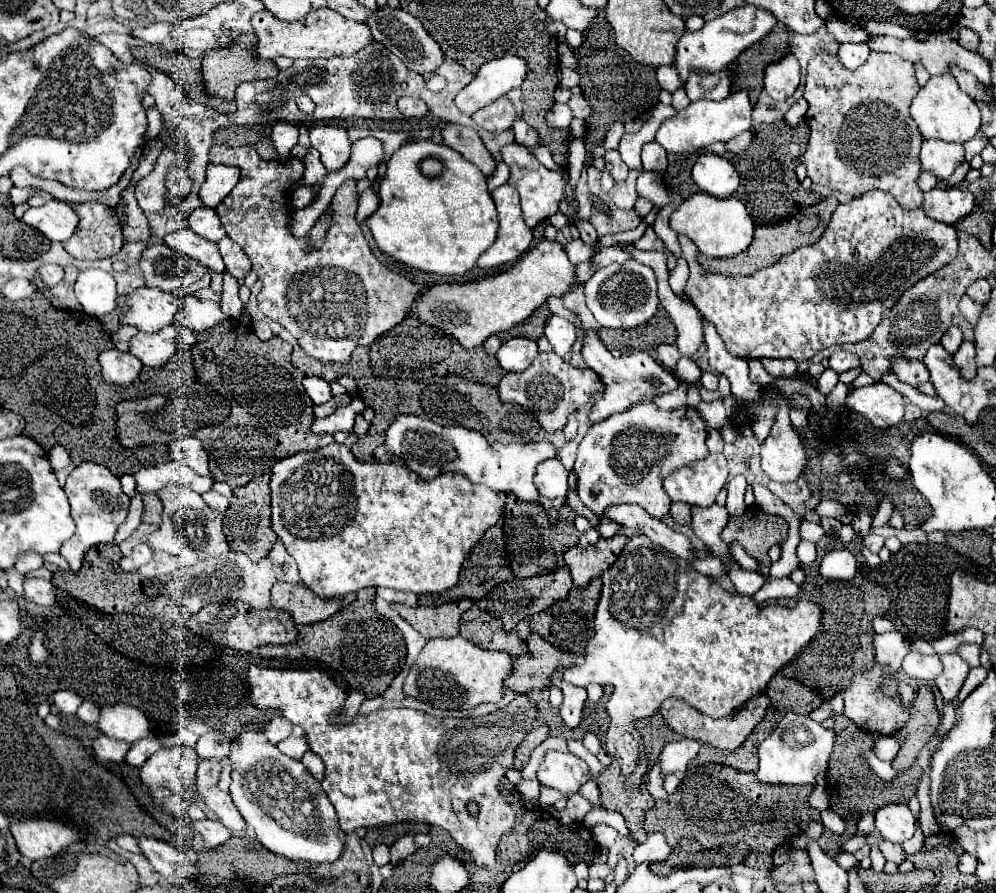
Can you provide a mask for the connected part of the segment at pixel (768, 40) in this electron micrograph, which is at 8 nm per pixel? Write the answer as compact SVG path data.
M778 23L760 43L754 43L746 51L742 51L742 55L736 59L738 71L734 77L732 91L746 89L750 93L750 101L756 103L758 93L764 87L764 69L770 63L780 61L788 53L788 27L784 23Z

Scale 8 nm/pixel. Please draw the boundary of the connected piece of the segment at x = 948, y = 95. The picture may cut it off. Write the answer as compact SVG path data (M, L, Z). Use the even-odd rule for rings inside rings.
M950 73L932 75L928 83L918 91L918 95L912 99L910 115L916 121L920 133L924 139L942 139L942 141L956 141L964 143L976 135L980 129L980 109L974 103L974 99L964 93L954 77Z

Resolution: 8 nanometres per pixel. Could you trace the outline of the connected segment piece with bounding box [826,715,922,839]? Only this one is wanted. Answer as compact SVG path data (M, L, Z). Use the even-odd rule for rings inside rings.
M840 715L828 719L828 725L836 731L836 743L834 743L830 765L828 765L828 771L826 771L828 791L832 793L832 809L846 821L846 835L848 837L844 837L844 839L850 839L852 835L856 835L856 825L858 825L858 821L864 813L880 809L882 805L888 805L888 803L908 803L910 797L916 795L922 769L912 767L910 771L904 771L896 781L886 783L858 755L858 751L868 751L868 745L874 745L870 735L862 733L862 729L854 727L852 721L846 721L846 717L840 717ZM850 771L856 777L860 777L862 781L856 781L854 777L850 777Z

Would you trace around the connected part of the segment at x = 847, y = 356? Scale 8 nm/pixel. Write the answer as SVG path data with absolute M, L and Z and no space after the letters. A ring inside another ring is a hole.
M838 349L830 355L830 367L836 371L836 373L844 373L848 369L854 369L854 367L862 367L860 359L850 353L850 351L844 351L844 349Z

